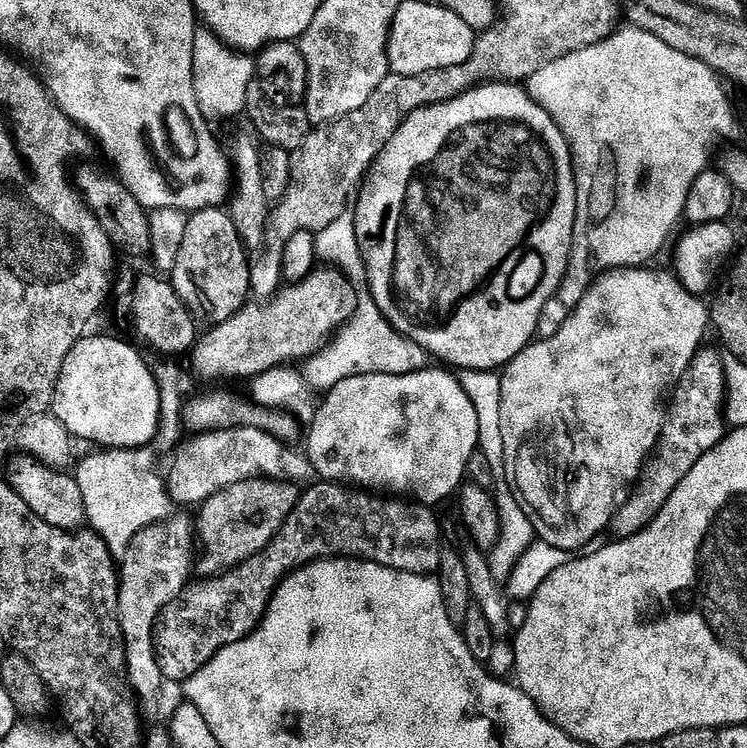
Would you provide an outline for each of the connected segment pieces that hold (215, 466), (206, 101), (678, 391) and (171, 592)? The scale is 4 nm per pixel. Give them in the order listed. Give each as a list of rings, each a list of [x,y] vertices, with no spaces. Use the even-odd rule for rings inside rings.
[[[256,424],[205,431],[175,453],[172,463],[174,476],[166,482],[168,495],[175,505],[198,506],[225,487],[260,475],[282,482],[311,483],[317,479],[316,468],[307,451],[302,448],[297,451],[296,448]]]
[[[197,27],[194,36],[194,90],[199,109],[209,122],[232,118],[246,109],[248,86],[255,78],[255,59],[227,45],[211,28]]]
[[[697,352],[691,366],[685,370],[680,383],[674,389],[674,399],[667,405],[664,429],[655,453],[648,457],[634,494],[629,495],[628,501],[616,513],[616,519],[610,528],[613,537],[625,540],[641,532],[659,514],[670,494],[674,494],[678,482],[682,482],[682,478],[686,478],[690,470],[694,470],[694,462],[698,462],[702,454],[714,450],[714,446],[718,446],[724,439],[727,390],[725,361],[720,361],[716,352]],[[700,376],[704,376],[704,390],[708,390],[706,404],[700,404]]]
[[[177,515],[175,518],[169,519],[163,524],[157,524],[155,528],[148,528],[145,532],[140,533],[139,536],[133,540],[128,548],[127,556],[123,557],[122,567],[119,569],[118,575],[120,577],[120,625],[122,626],[122,634],[124,635],[124,646],[128,650],[128,676],[152,676],[152,668],[148,668],[148,664],[144,664],[144,660],[136,660],[136,656],[158,656],[157,640],[158,640],[158,625],[160,617],[164,614],[164,608],[167,604],[172,604],[180,597],[181,592],[189,587],[190,579],[188,580],[188,570],[190,574],[190,565],[194,560],[194,524],[190,519]]]

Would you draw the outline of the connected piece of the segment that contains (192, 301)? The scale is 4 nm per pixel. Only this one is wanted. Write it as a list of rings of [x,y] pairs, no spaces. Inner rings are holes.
[[[223,207],[193,212],[187,222],[185,241],[170,273],[171,286],[191,313],[201,312],[211,322],[230,319],[250,300],[248,287],[252,284],[252,272],[248,269],[244,240]]]

